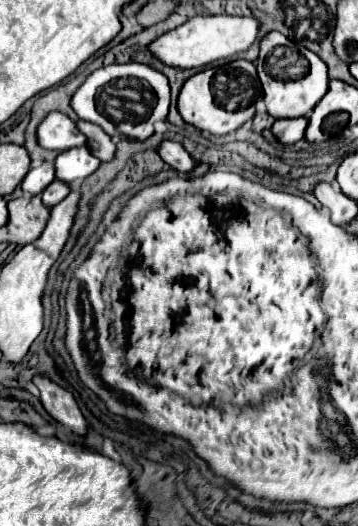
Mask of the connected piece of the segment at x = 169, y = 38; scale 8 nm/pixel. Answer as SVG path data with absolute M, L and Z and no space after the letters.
M195 16L189 22L181 24L179 28L159 36L155 42L149 44L149 50L167 66L175 68L201 68L215 60L233 56L243 52L251 46L257 36L259 22L249 16Z

